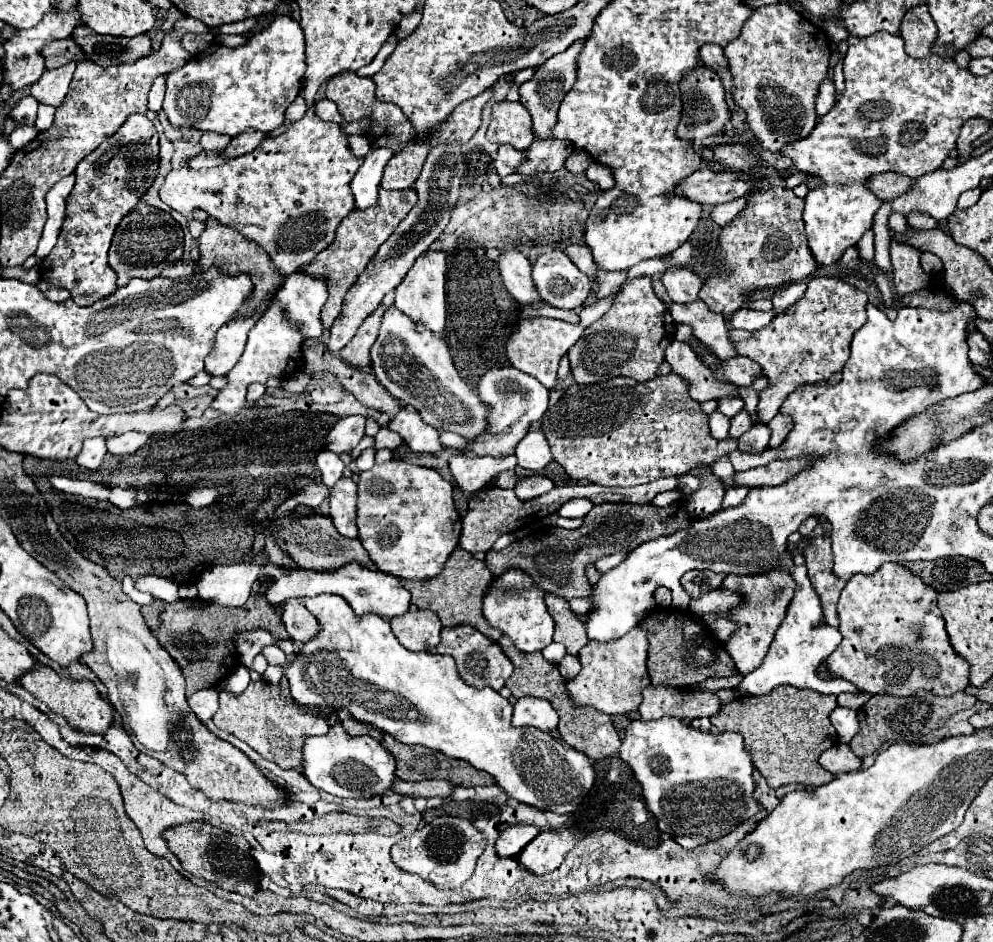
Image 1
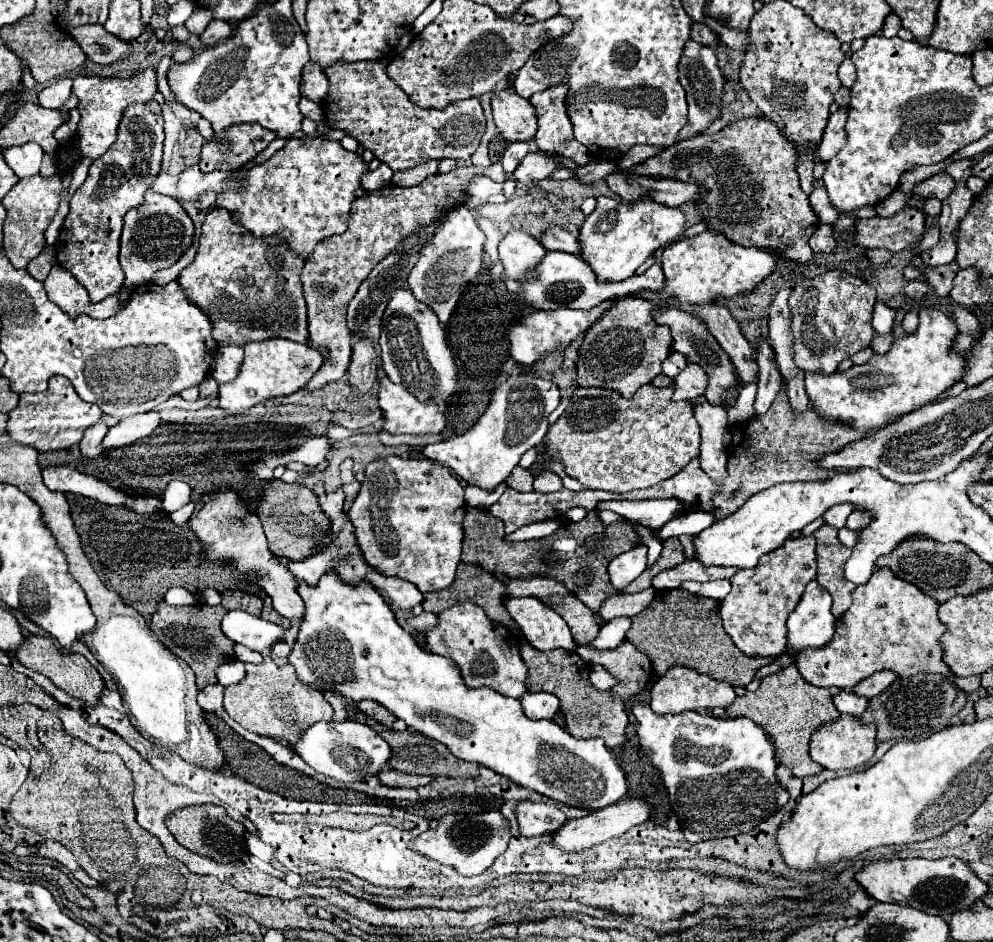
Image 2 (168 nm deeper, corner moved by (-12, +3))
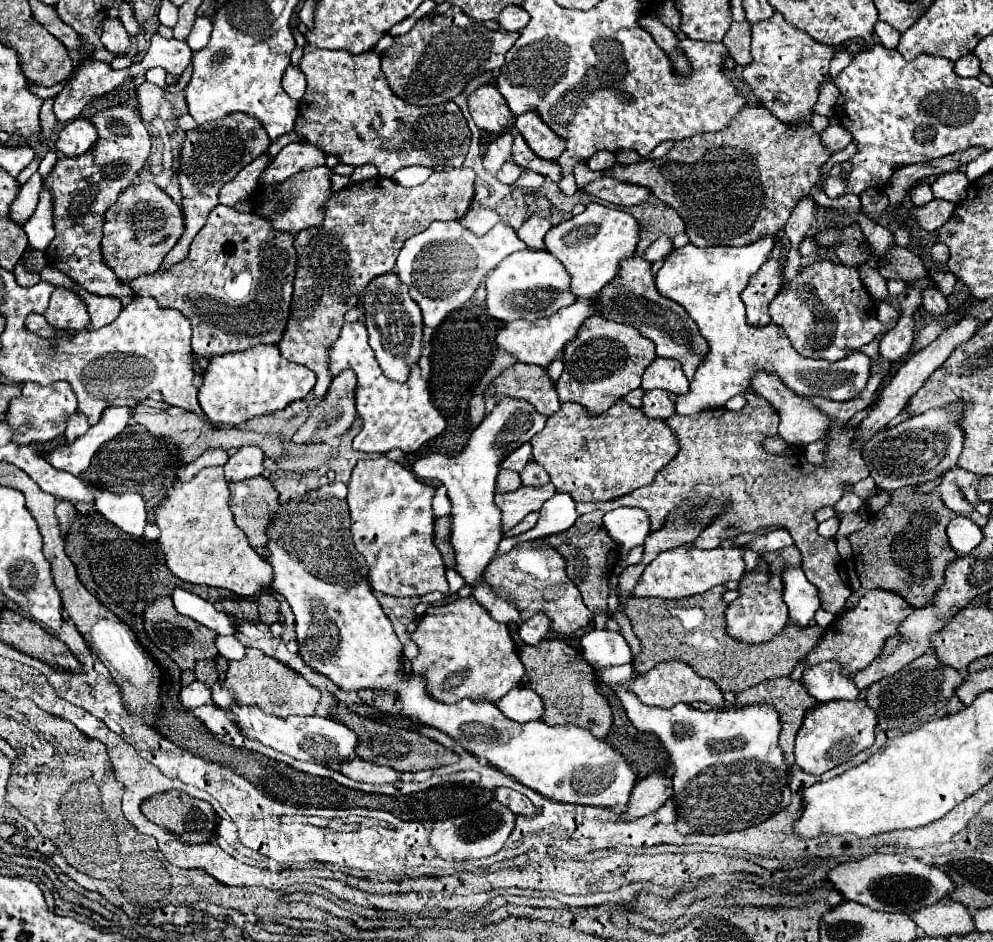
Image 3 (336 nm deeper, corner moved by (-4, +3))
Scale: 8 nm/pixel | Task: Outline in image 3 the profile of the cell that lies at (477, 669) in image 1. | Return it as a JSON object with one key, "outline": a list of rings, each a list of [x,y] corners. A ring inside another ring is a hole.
{"outline":[[[473,596],[445,606],[429,606],[411,638],[419,648],[419,654],[413,658],[413,672],[423,674],[427,678],[427,692],[447,704],[461,702],[463,698],[497,702],[525,674],[507,626],[493,620]]]}

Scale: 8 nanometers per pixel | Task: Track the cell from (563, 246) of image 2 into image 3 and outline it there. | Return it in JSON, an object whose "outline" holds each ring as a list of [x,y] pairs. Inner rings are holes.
{"outline":[[[533,216],[533,218],[529,218],[529,220],[517,230],[517,234],[519,234],[519,238],[521,238],[529,248],[533,248],[533,250],[543,250],[543,248],[545,248],[543,238],[545,238],[545,234],[547,234],[549,230],[551,230],[551,222],[549,222],[549,220],[539,218],[539,216]]]}

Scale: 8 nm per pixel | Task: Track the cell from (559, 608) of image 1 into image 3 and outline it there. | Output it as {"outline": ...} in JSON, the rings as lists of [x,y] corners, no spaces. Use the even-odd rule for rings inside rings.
{"outline":[[[539,540],[523,542],[511,552],[493,558],[483,572],[483,580],[495,594],[513,600],[517,610],[521,612],[521,618],[533,616],[535,612],[543,612],[545,616],[549,616],[551,628],[557,634],[573,636],[593,620],[593,612],[583,604],[579,590],[565,574],[565,560],[561,558],[561,554]]]}

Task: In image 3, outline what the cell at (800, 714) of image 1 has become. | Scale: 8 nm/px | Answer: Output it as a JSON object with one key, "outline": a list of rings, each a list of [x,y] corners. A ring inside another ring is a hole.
{"outline":[[[787,676],[783,678],[775,678],[775,680],[763,680],[761,684],[753,686],[753,688],[747,688],[743,692],[737,694],[737,700],[735,700],[735,708],[743,708],[743,706],[751,706],[751,704],[771,704],[773,708],[777,708],[777,714],[779,714],[779,722],[781,722],[781,734],[779,734],[779,746],[783,750],[783,758],[787,762],[789,768],[795,766],[795,760],[793,760],[793,744],[795,744],[795,736],[803,724],[803,718],[805,714],[817,706],[819,702],[807,692],[807,688],[801,684],[801,682],[795,682]]]}

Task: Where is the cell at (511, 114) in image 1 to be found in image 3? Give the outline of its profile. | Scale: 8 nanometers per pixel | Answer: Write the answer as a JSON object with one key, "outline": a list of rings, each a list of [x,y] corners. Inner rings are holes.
{"outline":[[[491,84],[477,88],[475,94],[469,96],[469,110],[475,124],[487,132],[503,134],[513,130],[515,116],[511,116],[501,92]]]}

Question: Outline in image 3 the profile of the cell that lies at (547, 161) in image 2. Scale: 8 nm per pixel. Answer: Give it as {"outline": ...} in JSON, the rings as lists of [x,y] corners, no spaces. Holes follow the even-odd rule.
{"outline":[[[509,160],[509,162],[503,164],[503,168],[501,168],[495,176],[497,176],[503,184],[515,184],[521,174],[523,174],[523,168],[519,168],[517,164],[513,164],[513,160]]]}

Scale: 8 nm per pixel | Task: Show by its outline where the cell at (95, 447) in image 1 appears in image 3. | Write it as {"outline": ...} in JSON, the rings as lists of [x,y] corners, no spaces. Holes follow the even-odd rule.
{"outline":[[[77,412],[75,416],[71,416],[71,418],[67,420],[67,430],[65,430],[67,442],[69,442],[69,444],[75,442],[79,436],[83,436],[83,432],[87,432],[87,428],[89,428],[89,420],[87,420],[81,412]]]}

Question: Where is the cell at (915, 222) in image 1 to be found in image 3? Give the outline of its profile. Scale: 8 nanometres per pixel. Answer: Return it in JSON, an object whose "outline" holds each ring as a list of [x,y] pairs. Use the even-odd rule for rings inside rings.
{"outline":[[[917,184],[909,190],[909,194],[911,194],[911,202],[915,206],[923,206],[923,204],[929,204],[933,200],[933,192],[931,192],[929,184]]]}

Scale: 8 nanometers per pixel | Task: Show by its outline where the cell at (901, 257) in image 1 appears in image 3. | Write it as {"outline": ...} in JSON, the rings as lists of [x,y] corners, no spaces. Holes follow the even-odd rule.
{"outline":[[[931,200],[929,204],[925,204],[921,208],[913,208],[909,214],[923,230],[933,232],[951,218],[953,210],[955,210],[955,204],[951,204],[947,200]]]}

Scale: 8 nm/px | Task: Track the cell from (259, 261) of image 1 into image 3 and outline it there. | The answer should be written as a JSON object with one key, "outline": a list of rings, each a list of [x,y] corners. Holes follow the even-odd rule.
{"outline":[[[215,206],[209,212],[205,226],[191,242],[189,256],[171,266],[167,272],[155,272],[131,280],[137,296],[153,296],[161,306],[179,310],[193,326],[193,350],[197,356],[213,358],[217,354],[241,352],[257,344],[277,344],[289,320],[289,306],[293,294],[297,252],[289,232],[277,232],[265,218],[245,214],[231,206]]]}

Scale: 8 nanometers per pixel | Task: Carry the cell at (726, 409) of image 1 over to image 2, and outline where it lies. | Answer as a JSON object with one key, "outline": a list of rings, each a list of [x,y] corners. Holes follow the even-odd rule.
{"outline":[[[663,308],[663,310],[655,312],[653,318],[655,318],[657,324],[669,326],[671,336],[673,336],[671,350],[683,354],[687,358],[687,362],[699,364],[705,370],[705,374],[709,376],[705,398],[711,400],[711,404],[723,404],[723,392],[727,392],[731,388],[737,390],[737,376],[735,376],[735,372],[731,368],[729,356],[723,352],[723,348],[719,346],[719,342],[715,340],[715,336],[707,330],[705,322],[701,318],[697,318],[697,316],[693,316],[691,312],[679,310],[679,308]]]}

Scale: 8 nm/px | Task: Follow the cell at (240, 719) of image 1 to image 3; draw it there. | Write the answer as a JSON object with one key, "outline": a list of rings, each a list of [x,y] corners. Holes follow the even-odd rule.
{"outline":[[[247,648],[243,660],[229,662],[229,670],[221,686],[235,696],[237,704],[255,704],[257,708],[273,716],[313,716],[321,700],[321,692],[311,686],[301,674],[277,662],[275,658],[265,656],[257,648]]]}

